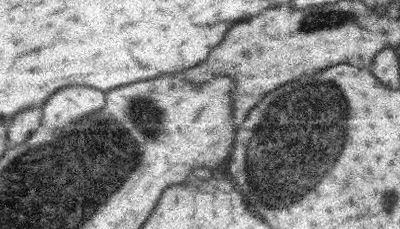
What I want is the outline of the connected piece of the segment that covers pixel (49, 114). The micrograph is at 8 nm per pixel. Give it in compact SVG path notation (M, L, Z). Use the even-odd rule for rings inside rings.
M95 87L62 88L52 95L43 108L43 125L53 130L68 127L105 105L105 92Z

